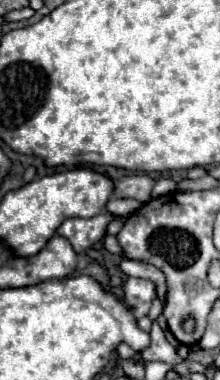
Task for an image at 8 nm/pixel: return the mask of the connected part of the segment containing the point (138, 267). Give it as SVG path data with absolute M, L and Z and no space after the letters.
M122 258L120 262L120 270L126 274L126 276L136 276L136 278L146 278L146 280L152 280L158 284L158 296L164 300L164 294L166 294L166 284L164 284L164 274L152 266L152 264L144 264L144 262L138 262L138 260L128 260L128 258Z

